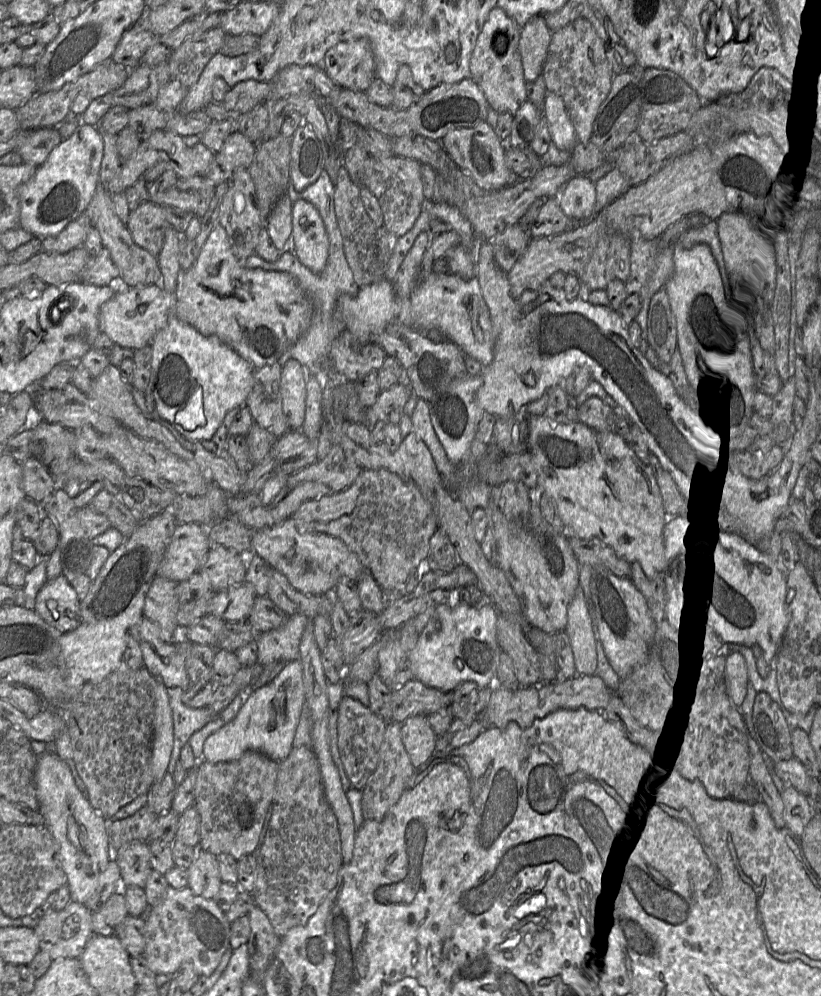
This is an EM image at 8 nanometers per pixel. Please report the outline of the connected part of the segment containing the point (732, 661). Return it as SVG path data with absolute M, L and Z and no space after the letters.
M738 651L726 657L724 684L729 699L736 707L740 707L747 693L748 670L743 655Z

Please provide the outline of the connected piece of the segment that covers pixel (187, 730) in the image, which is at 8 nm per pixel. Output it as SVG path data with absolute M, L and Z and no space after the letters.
M179 687L168 689L174 731L173 749L167 769L170 773L174 771L181 749L188 743L190 737L218 715L207 707L191 708L185 705L182 701L184 692L185 690Z

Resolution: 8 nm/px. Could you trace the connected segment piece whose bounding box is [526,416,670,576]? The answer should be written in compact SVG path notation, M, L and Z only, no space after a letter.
M544 416L528 417L528 435L526 439L526 449L536 460L536 467L539 475L537 486L543 489L543 493L548 494L554 501L557 512L565 526L563 534L567 537L567 531L574 537L580 539L598 538L605 545L609 546L619 557L630 564L637 562L647 576L656 576L668 570L668 561L665 556L665 545L663 532L667 520L670 518L664 510L663 501L659 486L650 465L642 462L635 452L629 447L627 441L619 436L615 431L596 431L587 425L577 422L557 423Z

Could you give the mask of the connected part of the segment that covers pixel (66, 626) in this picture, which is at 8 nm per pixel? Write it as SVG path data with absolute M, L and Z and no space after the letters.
M63 575L46 581L36 595L34 611L61 634L75 630L81 622L77 592Z

